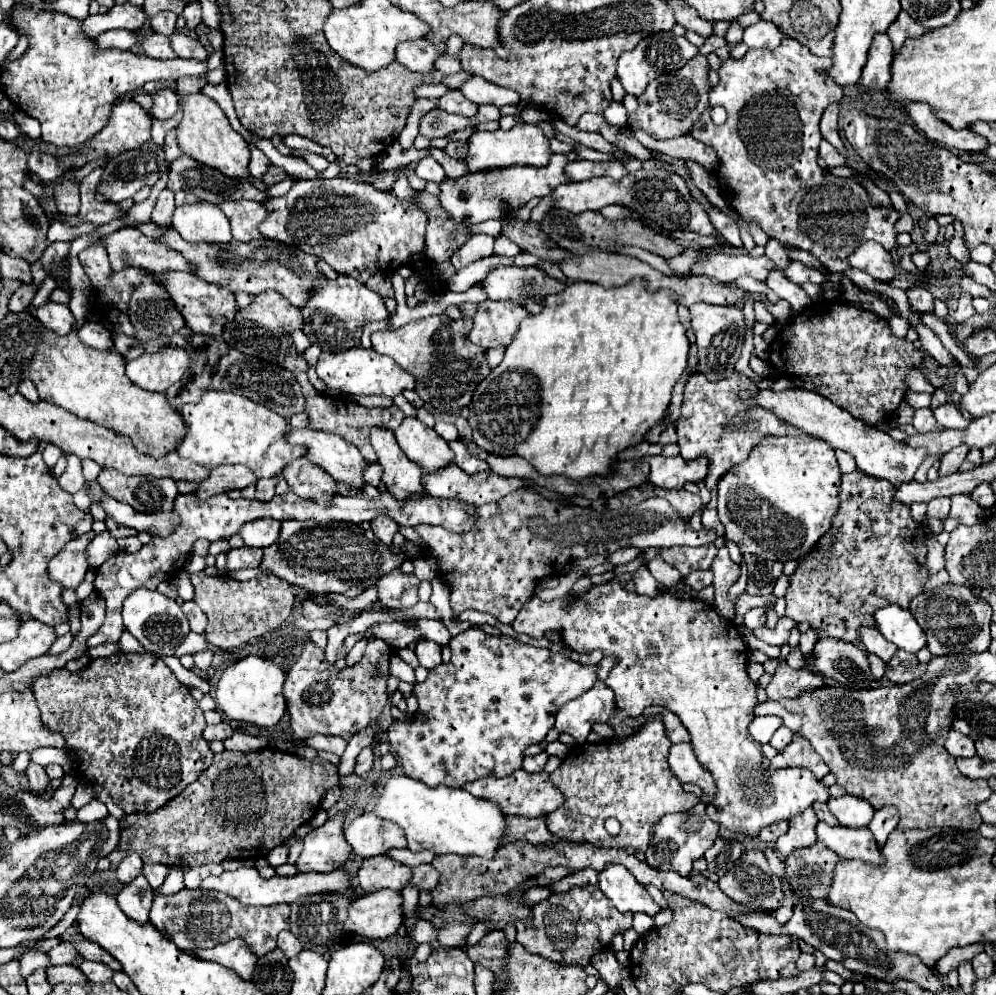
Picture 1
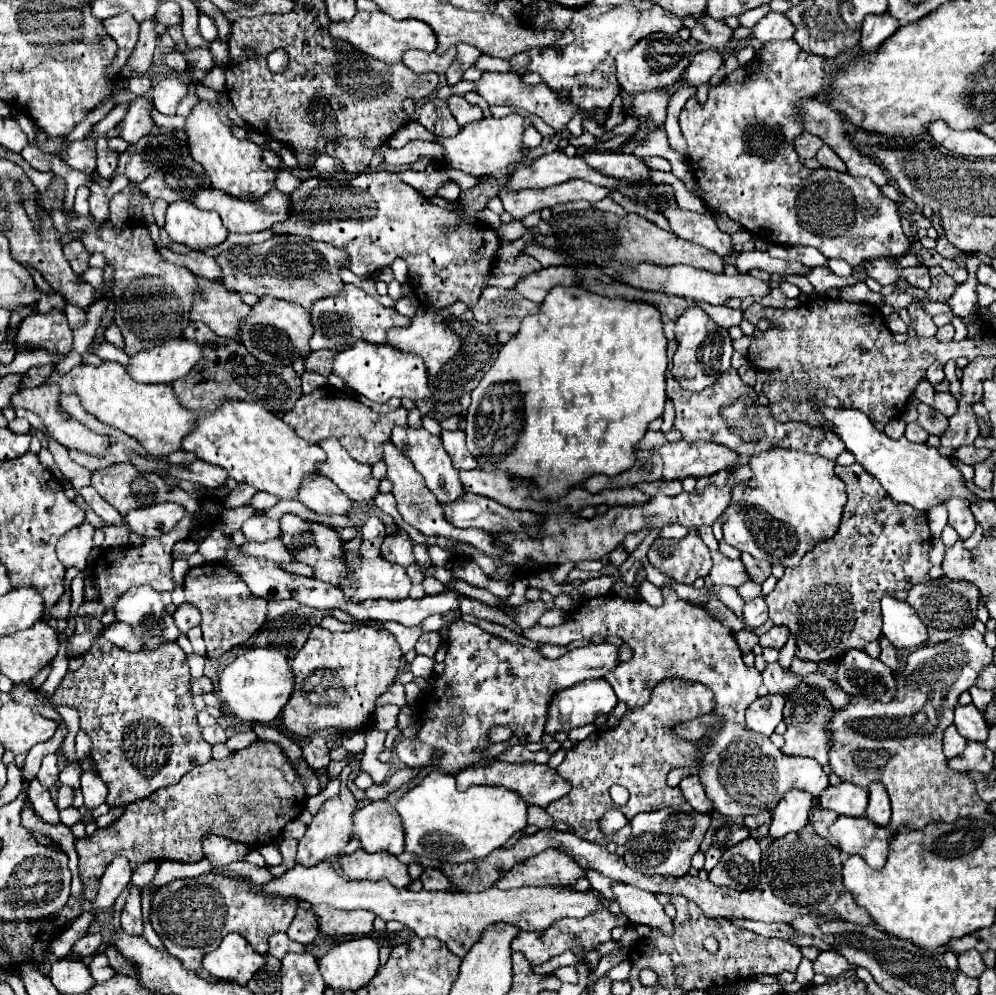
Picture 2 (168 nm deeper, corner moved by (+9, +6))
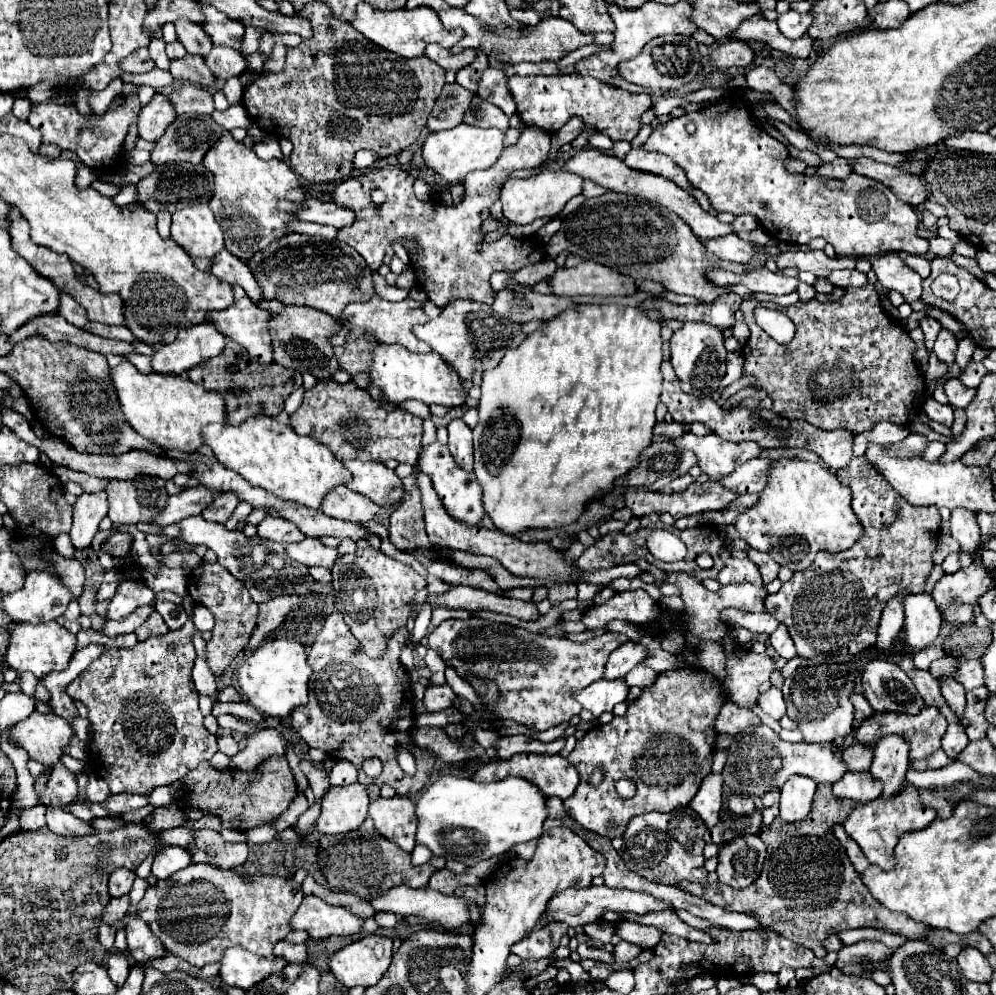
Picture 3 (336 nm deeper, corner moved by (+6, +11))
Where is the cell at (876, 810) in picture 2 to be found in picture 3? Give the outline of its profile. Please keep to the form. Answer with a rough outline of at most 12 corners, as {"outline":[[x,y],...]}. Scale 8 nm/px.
{"outline":[[903,735],[875,745],[871,775],[883,781],[881,799],[901,791],[909,769]]}

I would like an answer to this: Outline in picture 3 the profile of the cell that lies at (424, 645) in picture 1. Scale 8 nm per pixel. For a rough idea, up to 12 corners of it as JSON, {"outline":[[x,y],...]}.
{"outline":[[479,617],[427,639],[459,677],[495,681],[485,711],[537,731],[583,707],[609,631],[533,635]]}

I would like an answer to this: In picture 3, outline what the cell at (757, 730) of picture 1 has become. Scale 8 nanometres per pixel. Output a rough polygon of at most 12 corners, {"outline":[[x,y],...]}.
{"outline":[[771,687],[759,697],[759,707],[773,719],[785,715],[781,689]]}

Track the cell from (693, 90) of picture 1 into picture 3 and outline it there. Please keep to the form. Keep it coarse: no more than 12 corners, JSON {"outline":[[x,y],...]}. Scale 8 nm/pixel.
{"outline":[[727,39],[711,53],[711,67],[749,67],[755,51],[741,39]]}

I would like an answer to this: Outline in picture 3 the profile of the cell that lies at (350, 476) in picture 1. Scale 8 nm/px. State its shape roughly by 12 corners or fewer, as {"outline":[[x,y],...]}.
{"outline":[[345,461],[349,489],[381,507],[403,499],[403,483],[381,463]]}

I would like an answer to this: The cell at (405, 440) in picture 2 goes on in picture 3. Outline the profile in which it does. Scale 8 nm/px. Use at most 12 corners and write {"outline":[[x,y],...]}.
{"outline":[[441,443],[421,449],[429,475],[453,519],[479,527],[485,515],[473,473],[457,467]]}

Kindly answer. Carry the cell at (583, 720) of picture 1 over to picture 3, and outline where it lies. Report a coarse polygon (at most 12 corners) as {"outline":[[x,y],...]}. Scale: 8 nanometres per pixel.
{"outline":[[599,679],[575,699],[595,719],[629,695],[625,679]]}

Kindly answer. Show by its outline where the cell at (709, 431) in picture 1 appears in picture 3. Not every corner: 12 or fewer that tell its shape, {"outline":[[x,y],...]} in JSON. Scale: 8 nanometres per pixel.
{"outline":[[669,361],[661,401],[677,423],[705,423],[725,441],[799,447],[841,469],[853,433],[789,421],[755,399],[725,413],[685,395]]}

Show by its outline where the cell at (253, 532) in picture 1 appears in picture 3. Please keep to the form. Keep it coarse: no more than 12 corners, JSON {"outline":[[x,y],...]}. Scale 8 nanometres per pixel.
{"outline":[[265,517],[257,529],[261,539],[299,543],[305,539],[295,523]]}

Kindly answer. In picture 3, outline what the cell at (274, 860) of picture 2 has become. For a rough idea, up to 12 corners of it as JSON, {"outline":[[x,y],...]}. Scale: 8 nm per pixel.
{"outline":[[333,787],[315,821],[319,835],[357,829],[367,787]]}

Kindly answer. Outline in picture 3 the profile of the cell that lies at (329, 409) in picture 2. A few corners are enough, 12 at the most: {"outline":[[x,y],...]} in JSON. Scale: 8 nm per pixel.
{"outline":[[317,381],[291,415],[339,461],[415,465],[423,419],[353,381]]}

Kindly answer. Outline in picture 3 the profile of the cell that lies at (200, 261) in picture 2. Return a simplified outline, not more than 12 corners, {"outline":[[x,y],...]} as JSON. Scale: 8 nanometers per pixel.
{"outline":[[227,249],[213,257],[211,273],[241,285],[255,303],[265,301],[243,261]]}

